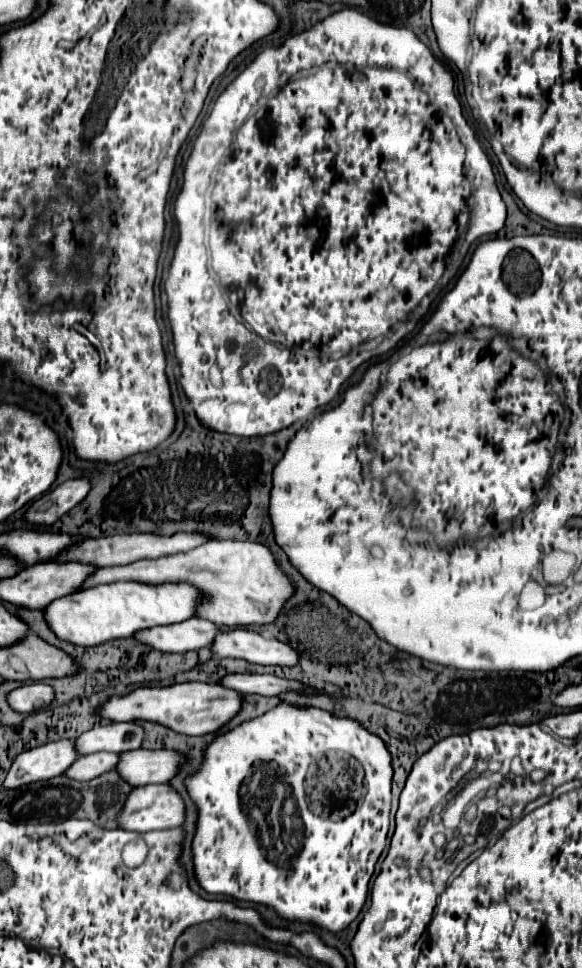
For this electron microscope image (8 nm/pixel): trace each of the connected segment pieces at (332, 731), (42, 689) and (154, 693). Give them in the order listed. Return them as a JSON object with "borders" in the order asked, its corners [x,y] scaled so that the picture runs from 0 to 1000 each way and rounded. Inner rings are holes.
{"borders":[[[[481,725],[457,738],[436,744],[423,744],[385,758],[375,758],[361,769],[351,771],[347,789],[337,795],[337,800],[316,806],[340,839],[337,857],[330,866],[333,907],[357,924],[381,924],[412,932],[450,934],[471,940],[485,950],[533,955],[564,963],[584,963],[625,938],[632,928],[632,911],[663,874],[663,864],[670,853],[674,800],[677,793],[674,793],[670,777],[663,769],[656,769],[653,760],[629,756],[629,752],[615,748],[615,744],[601,744],[598,740],[570,740],[570,736],[540,729],[512,731],[509,727]],[[467,793],[481,793],[488,798],[488,808],[502,814],[502,831],[495,831],[498,814],[485,808],[485,798],[471,798]],[[481,822],[488,822],[488,829],[498,833],[495,837],[509,839],[509,847],[502,843],[495,845],[485,841],[485,849],[478,853],[478,866],[474,866],[478,882],[471,882],[467,880],[471,876],[460,878],[450,876],[454,874],[450,864],[443,864],[443,851],[447,851],[443,839],[450,841],[450,837],[474,833],[474,826]]],[[[76,705],[41,707],[10,719],[17,731],[24,731],[27,736],[38,736],[38,738],[52,738],[52,736],[76,731],[79,727],[86,727],[89,721],[93,721],[93,715]]],[[[323,705],[323,707],[296,707],[285,711],[234,711],[213,719],[189,719],[182,725],[168,729],[168,740],[186,746],[234,746],[254,744],[278,750],[289,750],[302,756],[323,760],[347,760],[371,756],[402,738],[412,733],[416,717],[405,713],[385,711],[378,707],[351,707],[351,705]]]]}

